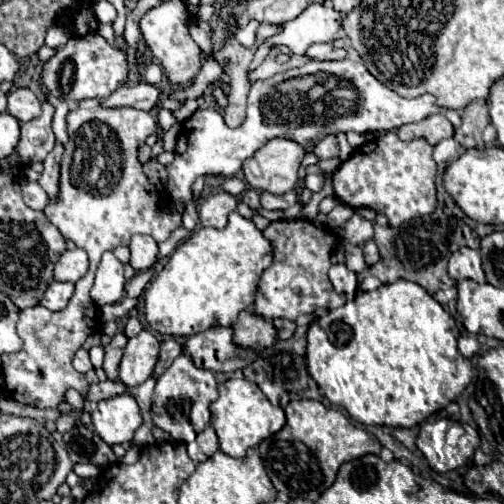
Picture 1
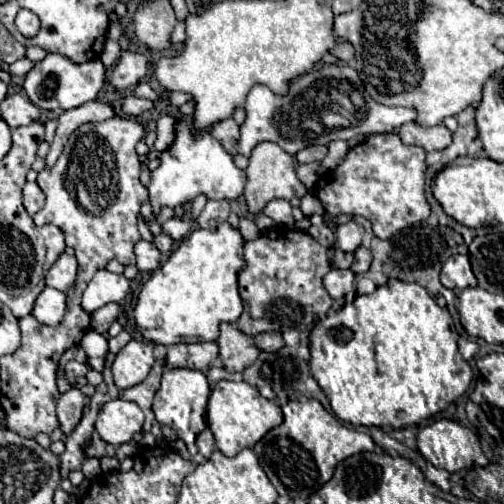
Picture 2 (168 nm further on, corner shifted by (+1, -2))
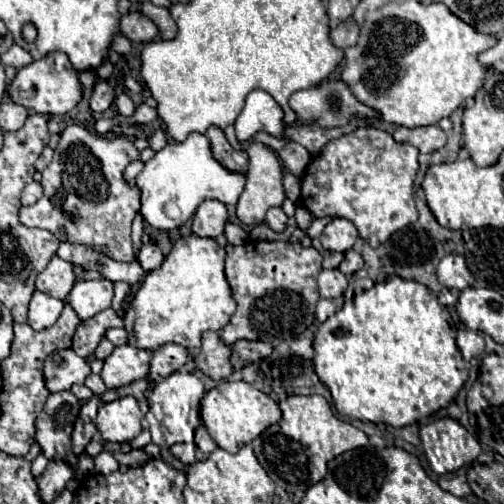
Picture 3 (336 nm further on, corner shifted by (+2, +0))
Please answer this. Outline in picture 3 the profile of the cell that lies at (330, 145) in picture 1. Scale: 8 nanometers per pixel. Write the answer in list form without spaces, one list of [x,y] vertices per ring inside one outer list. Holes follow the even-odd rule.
[[[289,142],[281,152],[279,152],[281,162],[285,164],[285,168],[297,176],[301,176],[307,168],[307,164],[311,162],[311,154],[307,152],[307,148],[303,148],[297,142]]]

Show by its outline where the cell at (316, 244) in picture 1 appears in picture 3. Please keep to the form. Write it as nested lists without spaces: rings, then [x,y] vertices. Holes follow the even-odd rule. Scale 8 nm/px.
[[[247,240],[241,246],[227,244],[225,276],[237,300],[237,312],[223,328],[223,342],[233,346],[237,340],[265,340],[275,338],[293,340],[305,332],[315,320],[315,306],[319,302],[317,274],[323,270],[321,254],[299,242],[261,242]]]

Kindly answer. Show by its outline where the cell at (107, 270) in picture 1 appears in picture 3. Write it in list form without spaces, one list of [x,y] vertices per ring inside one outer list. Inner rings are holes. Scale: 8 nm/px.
[[[107,278],[81,280],[75,282],[69,292],[69,302],[81,320],[93,318],[95,314],[107,310],[113,298],[113,282]]]

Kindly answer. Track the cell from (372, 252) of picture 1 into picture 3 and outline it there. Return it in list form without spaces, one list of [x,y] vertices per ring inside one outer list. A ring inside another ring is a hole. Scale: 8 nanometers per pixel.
[[[349,250],[349,252],[345,252],[345,260],[339,264],[339,270],[341,270],[345,276],[351,276],[353,272],[361,270],[363,266],[365,266],[365,262],[363,262],[361,254],[355,252],[355,250]]]

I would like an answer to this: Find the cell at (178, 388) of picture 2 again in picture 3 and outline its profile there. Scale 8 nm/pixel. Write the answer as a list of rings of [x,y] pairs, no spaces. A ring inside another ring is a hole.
[[[173,372],[163,382],[159,382],[151,394],[147,396],[149,412],[147,422],[153,436],[153,444],[157,446],[173,446],[177,442],[193,442],[195,428],[201,424],[200,402],[205,394],[203,382],[191,372]]]

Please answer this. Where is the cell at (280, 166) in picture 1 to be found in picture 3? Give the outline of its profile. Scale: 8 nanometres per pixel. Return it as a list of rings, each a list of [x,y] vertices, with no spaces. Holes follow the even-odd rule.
[[[253,142],[247,148],[247,154],[249,154],[247,184],[245,184],[245,190],[243,190],[243,194],[239,196],[239,202],[237,202],[237,218],[245,226],[253,226],[253,220],[255,222],[263,222],[265,212],[271,206],[281,206],[283,200],[287,198],[287,192],[285,192],[285,186],[283,186],[283,166],[281,166],[281,160],[277,158],[277,154],[271,148],[267,148],[261,142]]]

